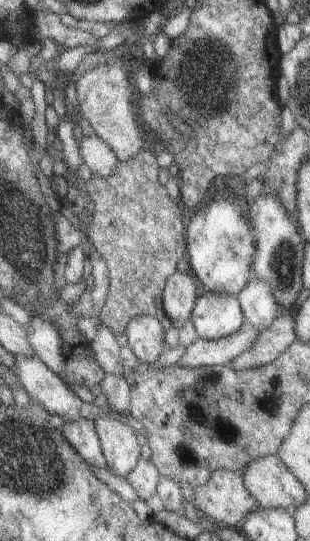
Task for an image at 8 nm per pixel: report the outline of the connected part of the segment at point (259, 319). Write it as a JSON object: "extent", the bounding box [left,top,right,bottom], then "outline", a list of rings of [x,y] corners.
{"extent":[237,279,282,330],"outline":[[[251,279],[237,294],[244,320],[265,330],[282,313],[271,285],[264,280]]]}

